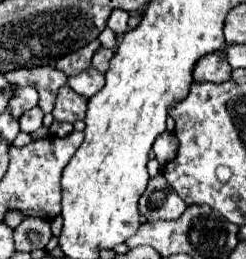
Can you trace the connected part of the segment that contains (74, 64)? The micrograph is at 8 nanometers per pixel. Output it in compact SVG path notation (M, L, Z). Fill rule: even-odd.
M95 39L93 43L85 45L79 53L71 53L71 55L65 55L63 59L59 59L53 67L65 75L77 75L81 71L85 71L89 65L91 65L91 57L93 57L93 51L99 49L99 41Z

